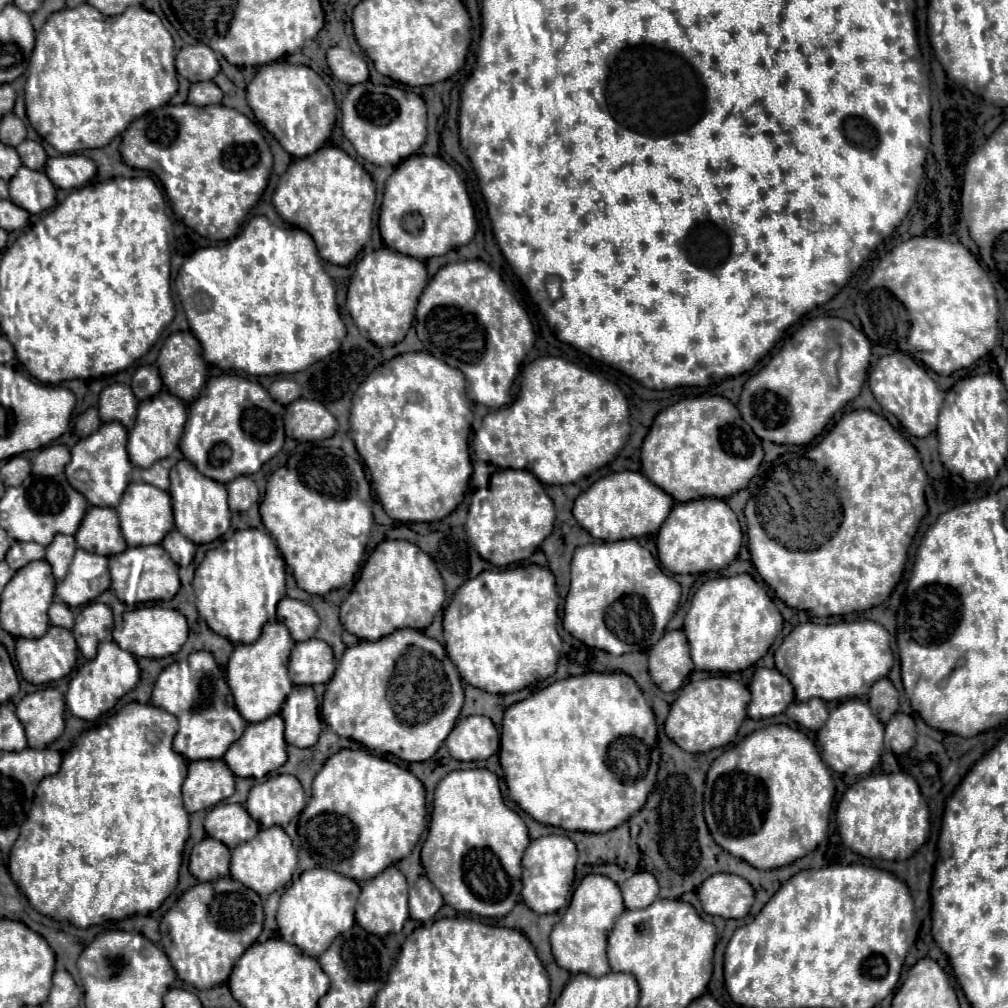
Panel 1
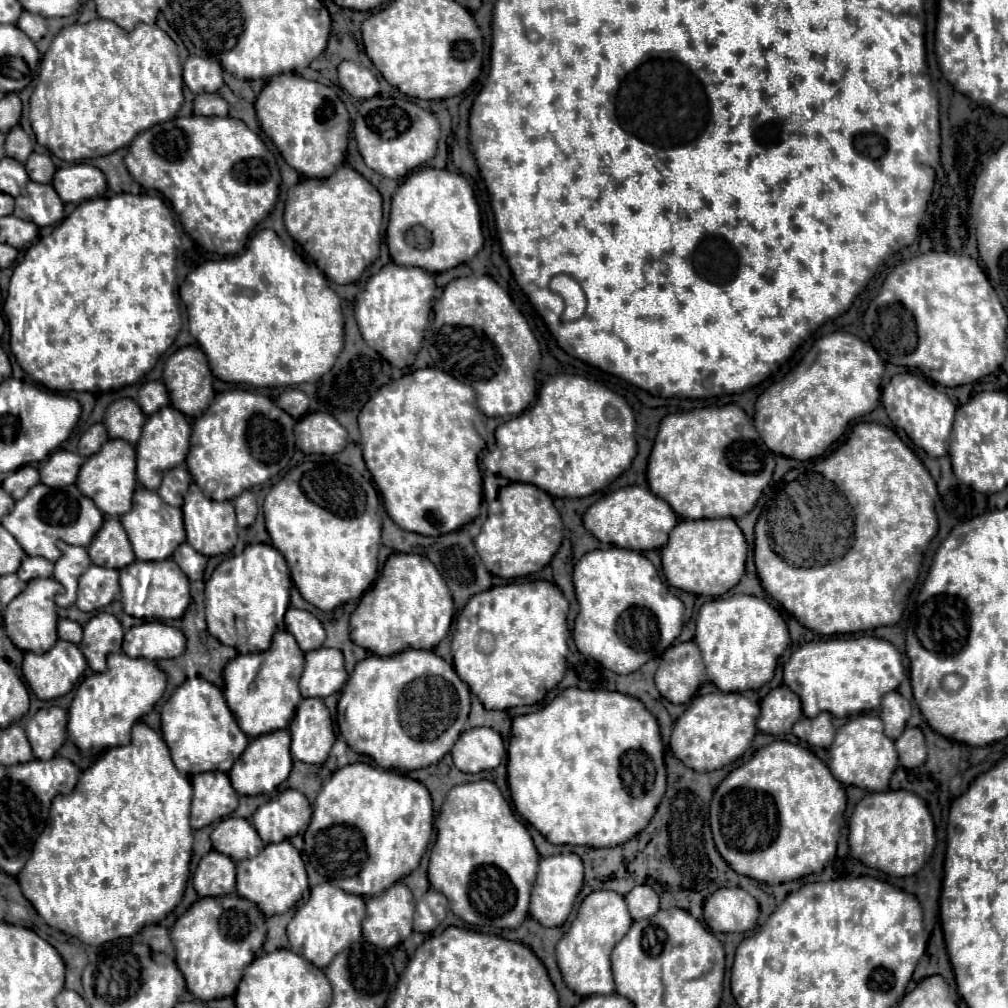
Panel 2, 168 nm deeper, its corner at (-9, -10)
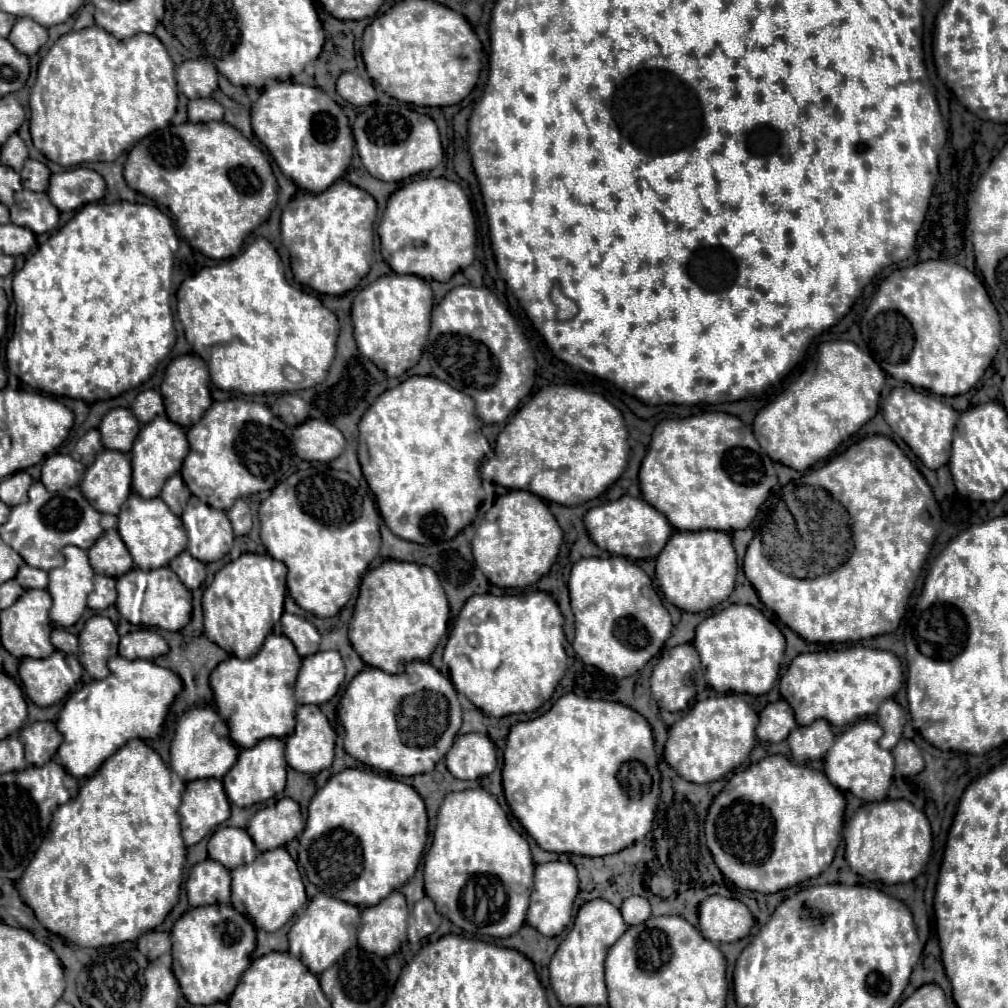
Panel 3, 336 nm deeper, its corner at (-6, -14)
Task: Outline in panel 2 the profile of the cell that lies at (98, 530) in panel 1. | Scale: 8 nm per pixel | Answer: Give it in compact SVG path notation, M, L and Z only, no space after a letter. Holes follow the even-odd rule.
M109 519L103 523L101 531L95 535L87 551L95 565L109 567L109 569L121 569L135 561L125 529L117 519Z

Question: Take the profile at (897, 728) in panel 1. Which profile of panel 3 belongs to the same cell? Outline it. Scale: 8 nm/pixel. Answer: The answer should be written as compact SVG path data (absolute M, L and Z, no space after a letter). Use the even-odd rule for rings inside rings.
M900 739L898 745L892 749L892 755L896 761L896 769L906 777L918 775L924 769L922 753L912 739Z

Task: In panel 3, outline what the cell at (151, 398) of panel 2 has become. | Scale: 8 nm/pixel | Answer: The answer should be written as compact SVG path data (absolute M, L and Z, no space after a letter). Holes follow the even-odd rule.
M146 389L140 391L136 401L132 403L132 411L136 415L136 419L144 425L150 419L164 415L164 403L162 403L162 395L156 389Z

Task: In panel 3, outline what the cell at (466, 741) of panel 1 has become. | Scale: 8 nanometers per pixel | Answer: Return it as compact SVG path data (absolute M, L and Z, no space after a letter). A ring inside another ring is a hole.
M482 733L458 735L446 753L448 771L456 779L480 779L496 769L494 743Z

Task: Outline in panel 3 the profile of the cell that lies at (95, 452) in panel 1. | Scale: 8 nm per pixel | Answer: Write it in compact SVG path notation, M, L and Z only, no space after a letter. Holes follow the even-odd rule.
M100 451L80 483L82 495L100 511L118 515L130 495L130 459L122 451Z

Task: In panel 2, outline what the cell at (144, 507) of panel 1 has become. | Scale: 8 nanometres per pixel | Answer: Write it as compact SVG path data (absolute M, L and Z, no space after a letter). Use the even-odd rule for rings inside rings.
M139 487L133 495L133 507L129 513L121 515L121 525L127 531L135 557L141 561L157 561L169 559L171 553L185 543L185 529L183 529L183 515L179 507L165 503L155 491Z

